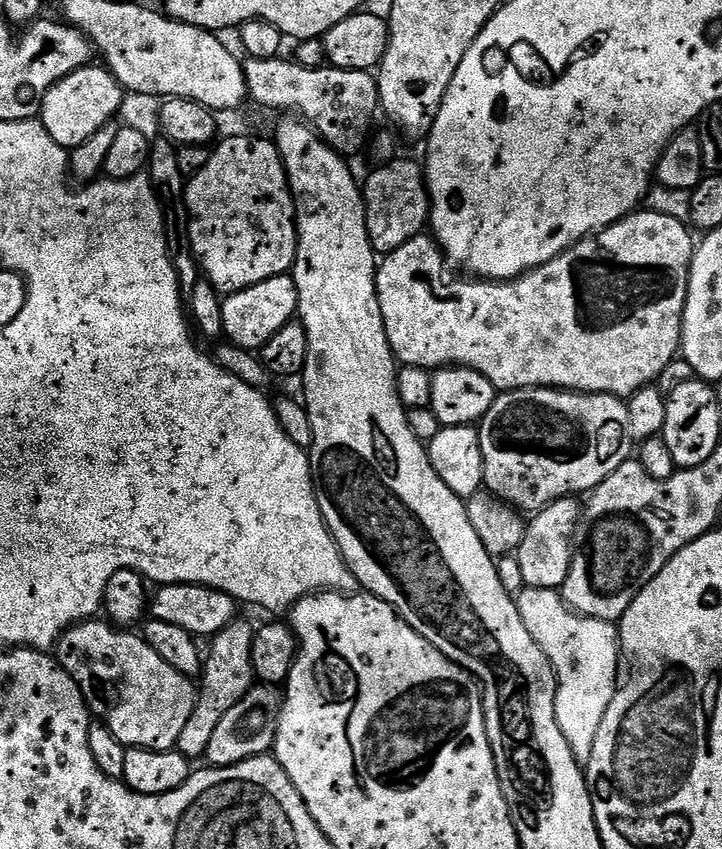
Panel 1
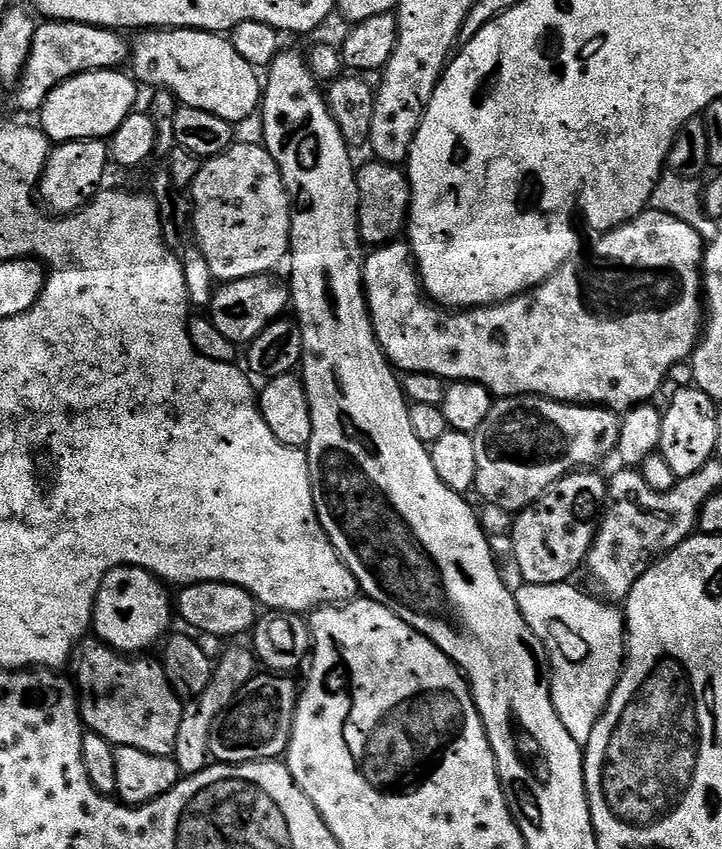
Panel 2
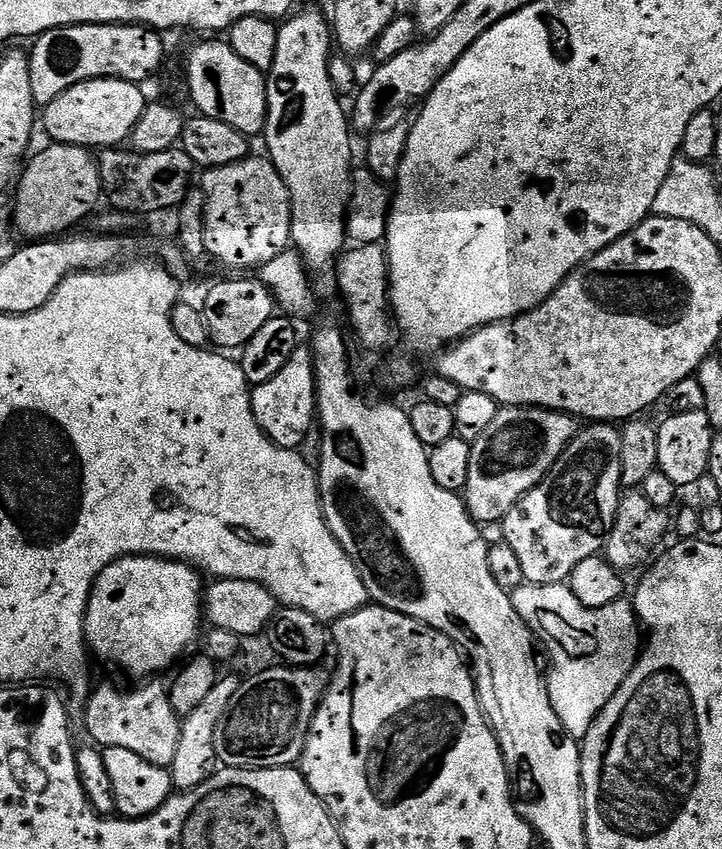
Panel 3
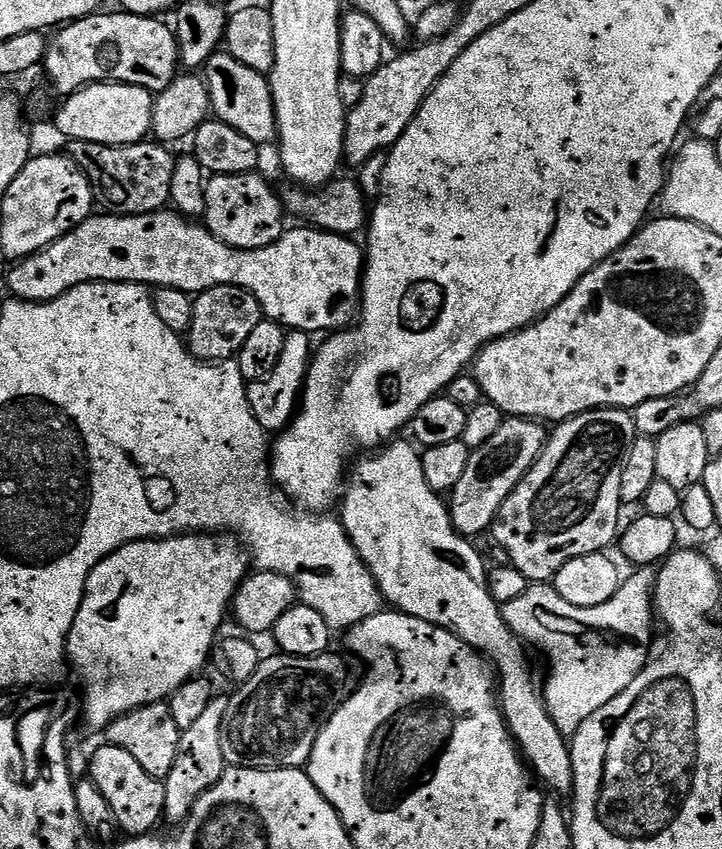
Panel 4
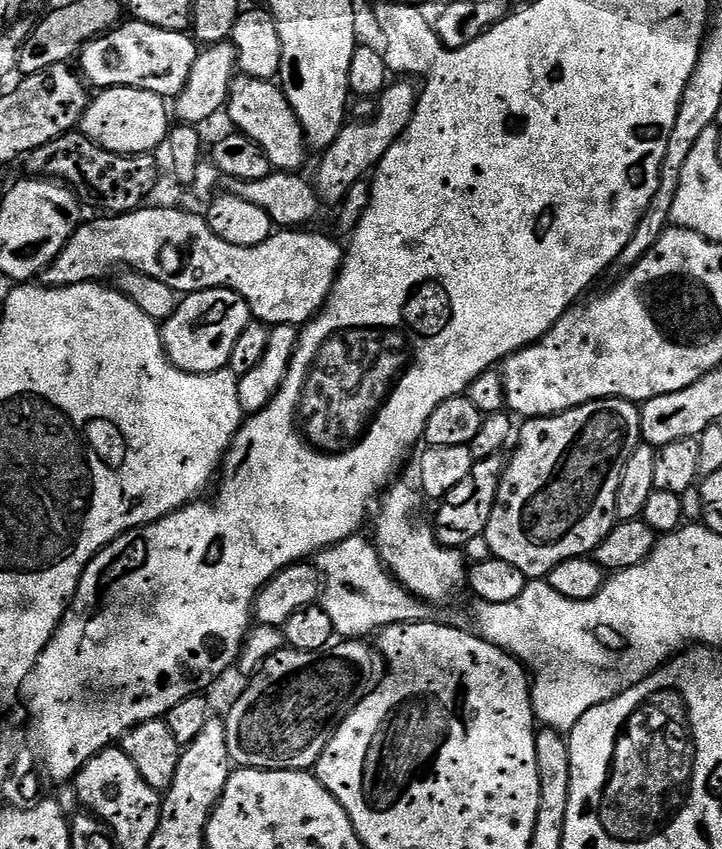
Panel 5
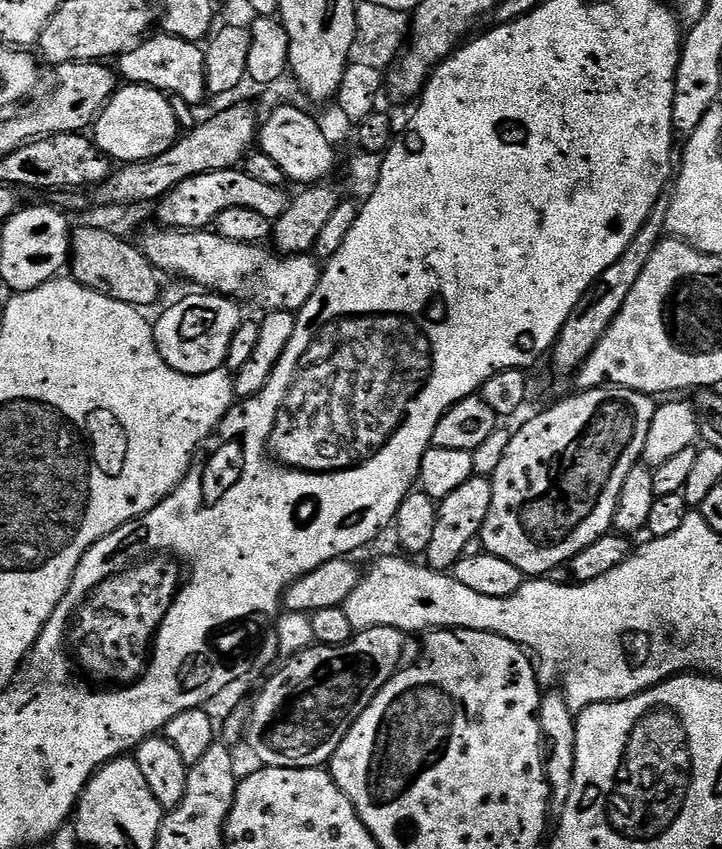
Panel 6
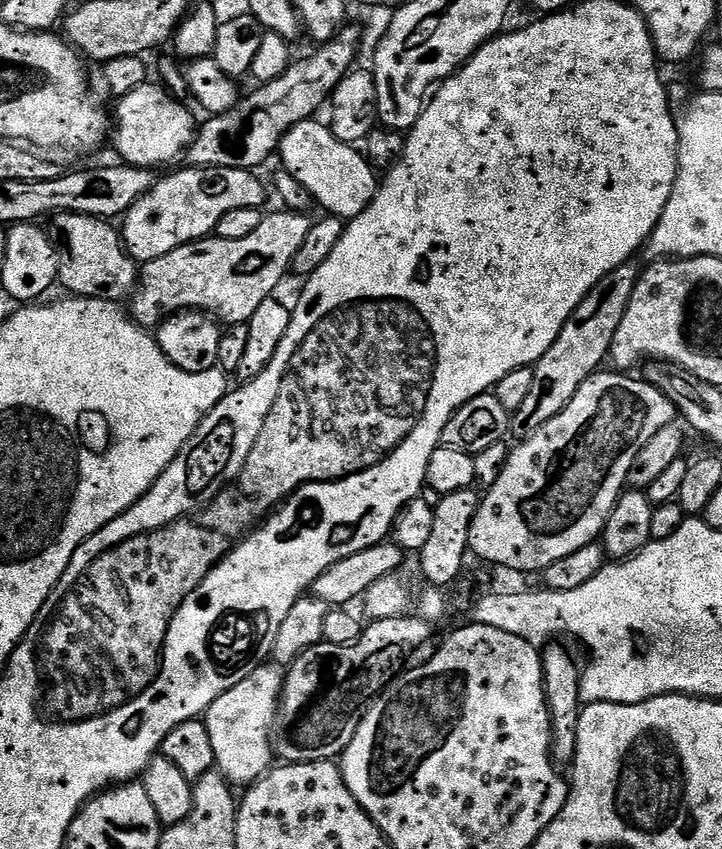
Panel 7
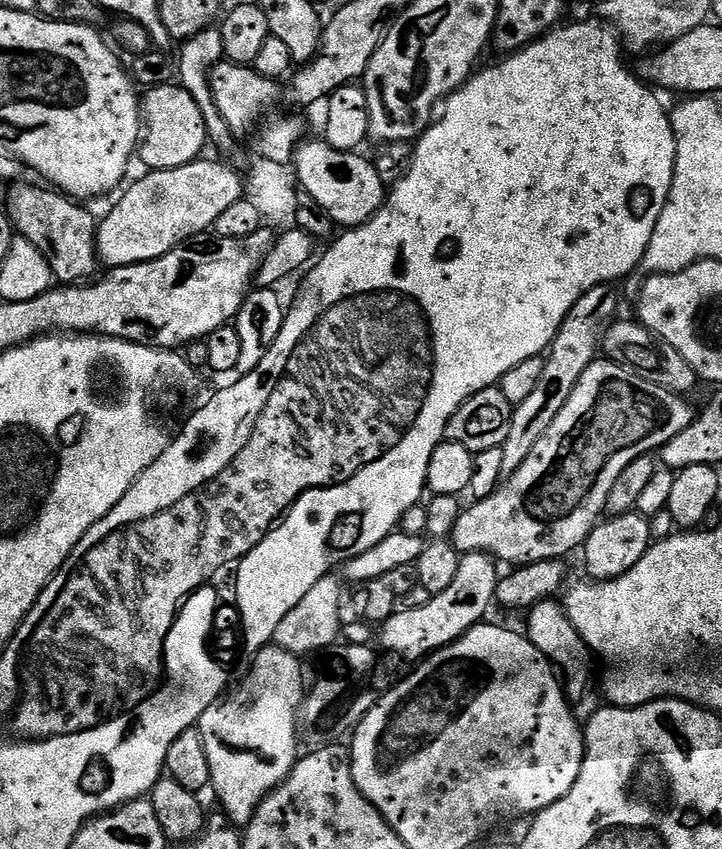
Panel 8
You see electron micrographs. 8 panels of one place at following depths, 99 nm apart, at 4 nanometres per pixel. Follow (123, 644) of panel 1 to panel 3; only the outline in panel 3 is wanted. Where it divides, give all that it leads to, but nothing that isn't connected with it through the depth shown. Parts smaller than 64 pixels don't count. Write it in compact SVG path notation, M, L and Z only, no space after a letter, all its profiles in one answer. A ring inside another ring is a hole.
M156 682L141 683L141 688L115 688L112 684L93 687L84 710L84 728L92 735L91 743L101 749L131 750L154 766L171 769L182 720L170 702L168 688L152 683Z

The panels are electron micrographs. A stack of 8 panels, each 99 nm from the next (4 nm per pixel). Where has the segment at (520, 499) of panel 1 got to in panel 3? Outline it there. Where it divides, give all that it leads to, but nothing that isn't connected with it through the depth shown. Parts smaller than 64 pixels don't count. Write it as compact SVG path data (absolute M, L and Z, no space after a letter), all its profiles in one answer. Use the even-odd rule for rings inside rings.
M502 406L494 414L494 422L471 445L470 474L466 474L462 499L473 520L479 525L503 521L514 505L546 478L577 431L577 417L567 416L565 412Z

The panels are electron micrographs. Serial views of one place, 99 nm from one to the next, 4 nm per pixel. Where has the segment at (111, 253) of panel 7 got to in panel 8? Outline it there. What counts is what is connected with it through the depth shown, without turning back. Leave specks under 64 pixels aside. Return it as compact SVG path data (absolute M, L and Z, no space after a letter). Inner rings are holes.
M16 182L7 189L8 209L6 215L12 223L15 235L26 242L34 242L42 250L42 258L50 266L53 277L61 285L71 286L91 281L97 275L96 254L97 217L87 212L83 203L48 186L35 188L32 184Z

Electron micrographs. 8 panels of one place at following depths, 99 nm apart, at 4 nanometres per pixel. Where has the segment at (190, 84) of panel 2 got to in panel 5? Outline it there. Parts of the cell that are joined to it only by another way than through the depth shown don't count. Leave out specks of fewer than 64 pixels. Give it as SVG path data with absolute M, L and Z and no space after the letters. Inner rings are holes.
M241 75L232 81L232 92L228 96L226 116L232 119L233 129L248 136L270 158L273 169L281 172L296 172L304 164L310 153L309 145L304 139L304 131L284 96L284 89L271 80L255 80Z

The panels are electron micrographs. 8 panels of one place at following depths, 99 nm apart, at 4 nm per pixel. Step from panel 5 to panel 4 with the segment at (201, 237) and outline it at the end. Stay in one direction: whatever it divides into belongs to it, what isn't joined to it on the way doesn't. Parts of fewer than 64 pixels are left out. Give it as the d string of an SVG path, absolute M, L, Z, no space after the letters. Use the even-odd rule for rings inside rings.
M161 210L159 212L151 212L150 214L142 214L141 216L114 216L111 214L93 214L88 219L77 224L76 227L65 234L62 238L58 238L48 248L36 252L32 256L26 257L25 260L17 260L11 265L12 269L8 272L8 288L12 291L11 295L18 300L26 300L30 304L45 304L51 300L57 300L62 294L66 294L70 290L74 290L83 284L142 284L145 286L155 286L156 288L173 288L174 290L182 290L189 294L199 294L210 290L214 286L238 286L242 290L246 290L250 294L254 294L254 298L260 304L261 313L267 319L283 324L285 329L293 332L306 332L309 334L317 334L316 332L324 332L323 334L331 334L341 331L345 328L351 328L357 323L358 313L360 310L360 301L362 299L362 285L364 282L364 262L366 252L363 247L360 248L355 243L355 239L347 236L339 236L333 232L326 232L319 228L311 226L296 226L300 228L289 227L275 240L270 246L262 246L254 250L242 250L230 246L226 242L222 242L209 232L203 223L193 222L189 217L181 216L175 210Z

